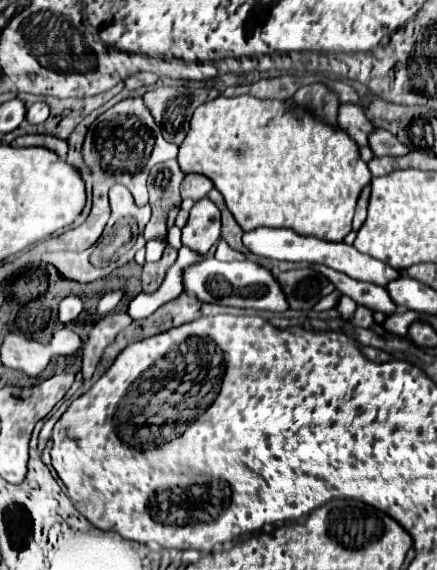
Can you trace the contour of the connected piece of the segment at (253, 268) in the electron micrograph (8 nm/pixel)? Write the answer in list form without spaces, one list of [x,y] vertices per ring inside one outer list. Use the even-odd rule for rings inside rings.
[[[214,257],[186,269],[184,287],[188,293],[196,295],[204,303],[242,307],[242,309],[264,309],[264,311],[286,311],[288,303],[278,287],[278,281],[272,277],[268,269],[258,263],[242,261],[242,263],[222,263]]]

